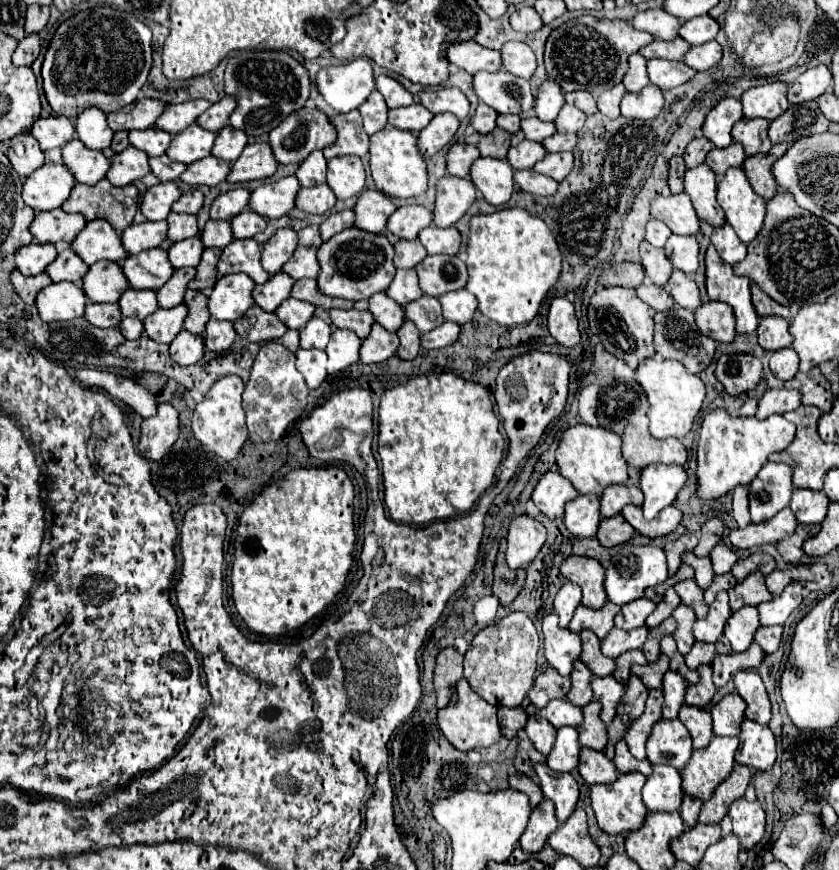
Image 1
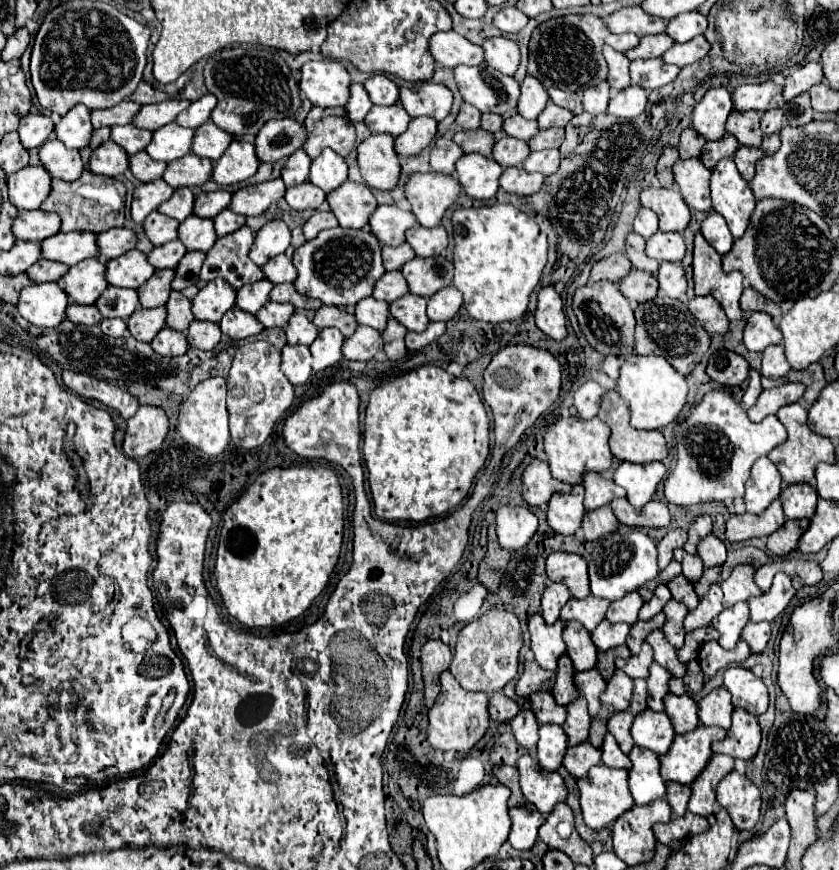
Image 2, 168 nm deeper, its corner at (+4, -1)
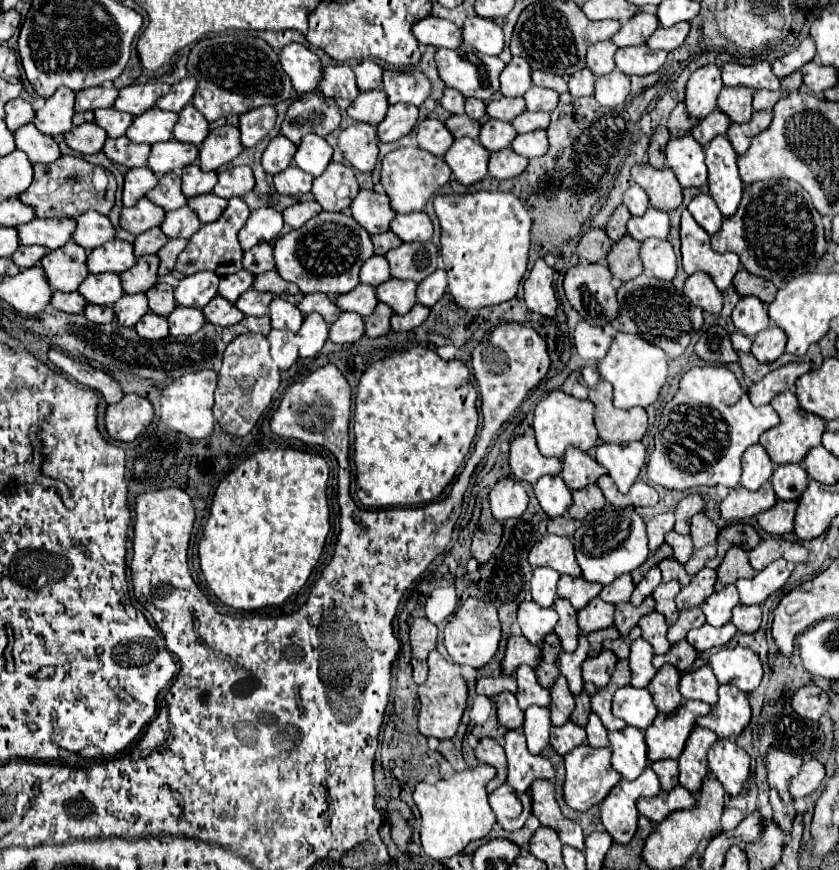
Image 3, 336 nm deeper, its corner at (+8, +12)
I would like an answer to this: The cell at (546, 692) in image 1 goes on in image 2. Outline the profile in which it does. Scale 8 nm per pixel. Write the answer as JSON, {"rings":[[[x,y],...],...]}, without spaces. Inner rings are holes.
{"rings":[[[524,661],[524,671],[516,681],[516,695],[528,699],[540,689],[550,689],[554,683],[554,671],[542,669],[536,661]]]}

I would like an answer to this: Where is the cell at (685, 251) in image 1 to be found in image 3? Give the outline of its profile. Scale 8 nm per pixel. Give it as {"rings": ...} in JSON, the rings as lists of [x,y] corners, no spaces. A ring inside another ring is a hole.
{"rings":[[[648,208],[648,212],[644,216],[634,216],[628,222],[628,234],[638,242],[644,242],[648,238],[666,240],[670,234],[668,214],[664,210]]]}

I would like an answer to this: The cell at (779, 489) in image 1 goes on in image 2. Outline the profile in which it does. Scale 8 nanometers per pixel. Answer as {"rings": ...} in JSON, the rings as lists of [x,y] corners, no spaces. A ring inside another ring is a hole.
{"rings":[[[760,457],[750,471],[750,479],[746,481],[746,511],[762,513],[782,491],[782,479],[768,457]]]}

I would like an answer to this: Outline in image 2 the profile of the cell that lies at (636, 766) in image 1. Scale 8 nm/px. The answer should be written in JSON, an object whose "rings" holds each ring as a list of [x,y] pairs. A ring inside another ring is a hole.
{"rings":[[[606,733],[600,749],[602,749],[602,763],[606,767],[616,767],[616,769],[630,769],[632,767],[628,755],[620,751],[620,747],[616,745],[616,739],[610,733]]]}

